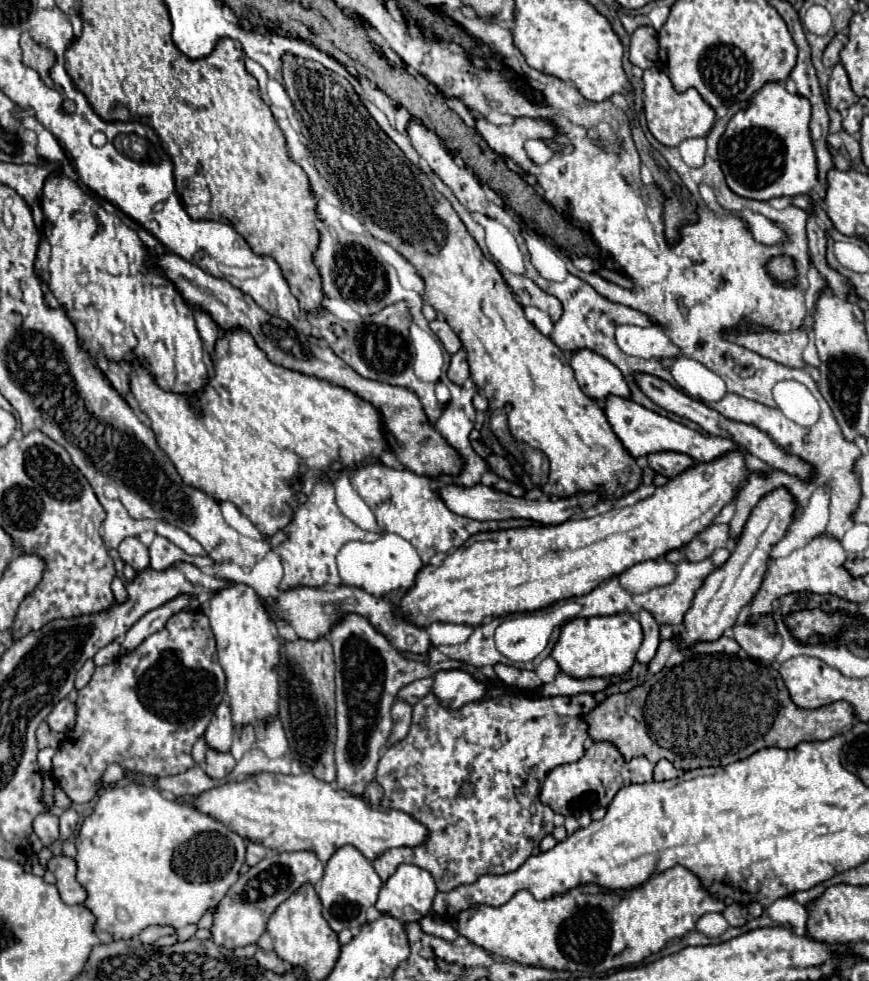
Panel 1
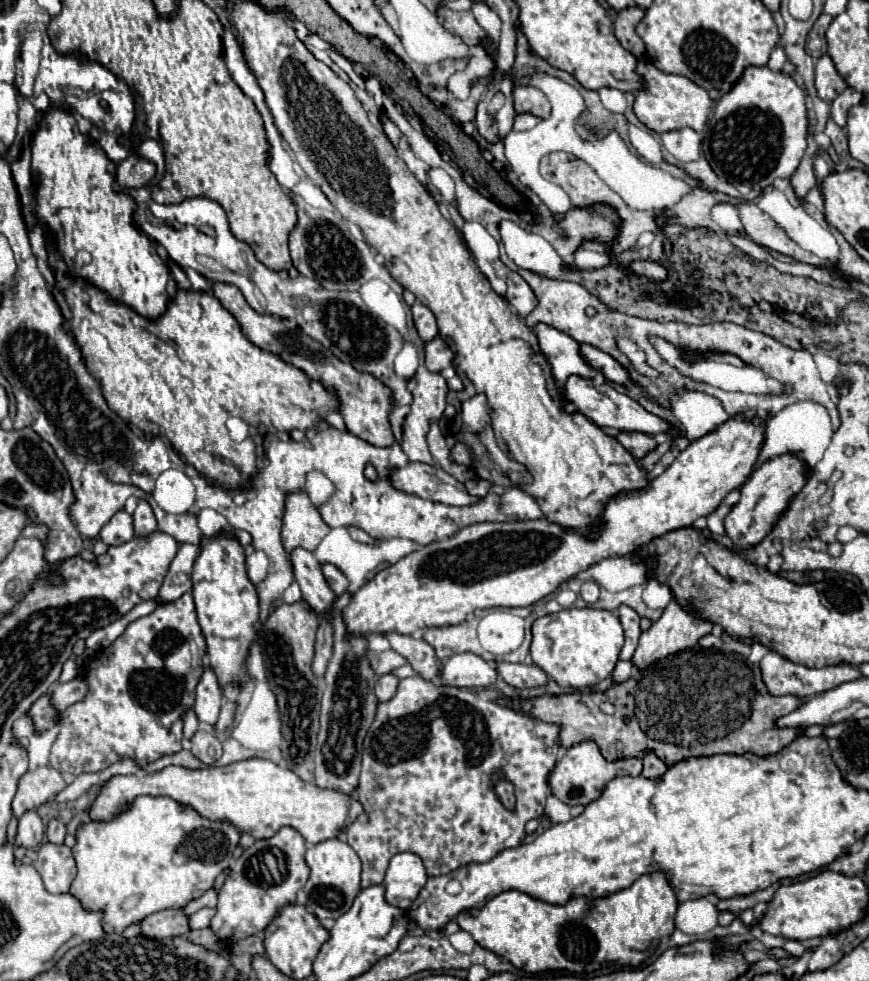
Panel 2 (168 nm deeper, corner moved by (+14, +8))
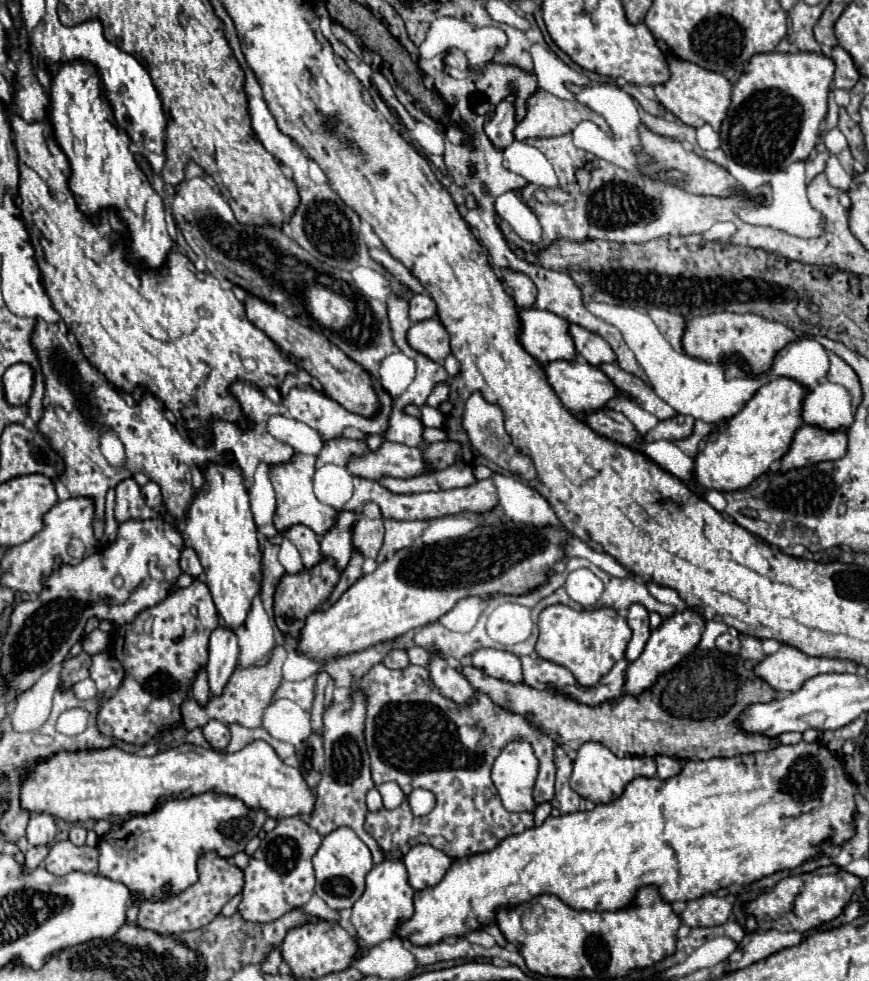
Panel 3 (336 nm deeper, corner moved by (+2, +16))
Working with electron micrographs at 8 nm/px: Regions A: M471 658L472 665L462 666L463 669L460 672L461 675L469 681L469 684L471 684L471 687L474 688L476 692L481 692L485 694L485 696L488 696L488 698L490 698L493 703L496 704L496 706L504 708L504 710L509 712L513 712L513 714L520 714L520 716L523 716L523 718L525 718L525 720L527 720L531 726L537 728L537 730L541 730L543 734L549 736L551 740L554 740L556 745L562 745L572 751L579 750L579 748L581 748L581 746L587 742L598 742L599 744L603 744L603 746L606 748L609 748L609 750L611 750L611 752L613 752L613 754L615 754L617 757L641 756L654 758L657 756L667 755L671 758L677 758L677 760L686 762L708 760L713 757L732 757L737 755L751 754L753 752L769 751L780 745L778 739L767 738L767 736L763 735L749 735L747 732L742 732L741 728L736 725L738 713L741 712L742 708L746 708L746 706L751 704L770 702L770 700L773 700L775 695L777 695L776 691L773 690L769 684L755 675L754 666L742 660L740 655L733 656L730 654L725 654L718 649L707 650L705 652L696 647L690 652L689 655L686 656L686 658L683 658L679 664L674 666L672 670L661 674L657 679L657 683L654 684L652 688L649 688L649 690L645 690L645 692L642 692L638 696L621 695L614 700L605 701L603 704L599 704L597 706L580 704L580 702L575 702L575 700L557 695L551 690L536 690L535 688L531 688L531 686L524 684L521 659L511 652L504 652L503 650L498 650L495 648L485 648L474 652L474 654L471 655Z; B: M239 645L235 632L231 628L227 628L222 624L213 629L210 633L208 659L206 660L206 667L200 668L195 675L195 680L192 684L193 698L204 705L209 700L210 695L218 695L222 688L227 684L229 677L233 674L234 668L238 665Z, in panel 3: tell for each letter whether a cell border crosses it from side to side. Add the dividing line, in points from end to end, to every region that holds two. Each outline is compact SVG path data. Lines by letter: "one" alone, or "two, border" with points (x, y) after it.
A: two, border (472, 665), (478, 667), (487, 675), (505, 682), (523, 683)
B: two, border (206, 667), (205, 671), (210, 694)

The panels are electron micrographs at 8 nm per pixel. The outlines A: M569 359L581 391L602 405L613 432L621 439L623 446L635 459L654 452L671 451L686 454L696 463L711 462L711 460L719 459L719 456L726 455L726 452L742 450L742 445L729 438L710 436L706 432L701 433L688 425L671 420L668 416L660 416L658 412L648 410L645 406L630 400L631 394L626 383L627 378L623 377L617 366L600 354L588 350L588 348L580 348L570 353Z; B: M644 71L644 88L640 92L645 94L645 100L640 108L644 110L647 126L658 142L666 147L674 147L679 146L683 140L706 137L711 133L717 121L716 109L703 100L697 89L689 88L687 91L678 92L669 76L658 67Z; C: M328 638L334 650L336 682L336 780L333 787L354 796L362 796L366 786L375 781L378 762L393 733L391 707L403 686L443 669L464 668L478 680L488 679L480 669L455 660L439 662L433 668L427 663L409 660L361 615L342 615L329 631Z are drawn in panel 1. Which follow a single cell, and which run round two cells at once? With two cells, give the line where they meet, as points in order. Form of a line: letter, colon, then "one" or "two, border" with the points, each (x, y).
A: two, border (629, 399), (610, 394), (601, 404)
B: one
C: one

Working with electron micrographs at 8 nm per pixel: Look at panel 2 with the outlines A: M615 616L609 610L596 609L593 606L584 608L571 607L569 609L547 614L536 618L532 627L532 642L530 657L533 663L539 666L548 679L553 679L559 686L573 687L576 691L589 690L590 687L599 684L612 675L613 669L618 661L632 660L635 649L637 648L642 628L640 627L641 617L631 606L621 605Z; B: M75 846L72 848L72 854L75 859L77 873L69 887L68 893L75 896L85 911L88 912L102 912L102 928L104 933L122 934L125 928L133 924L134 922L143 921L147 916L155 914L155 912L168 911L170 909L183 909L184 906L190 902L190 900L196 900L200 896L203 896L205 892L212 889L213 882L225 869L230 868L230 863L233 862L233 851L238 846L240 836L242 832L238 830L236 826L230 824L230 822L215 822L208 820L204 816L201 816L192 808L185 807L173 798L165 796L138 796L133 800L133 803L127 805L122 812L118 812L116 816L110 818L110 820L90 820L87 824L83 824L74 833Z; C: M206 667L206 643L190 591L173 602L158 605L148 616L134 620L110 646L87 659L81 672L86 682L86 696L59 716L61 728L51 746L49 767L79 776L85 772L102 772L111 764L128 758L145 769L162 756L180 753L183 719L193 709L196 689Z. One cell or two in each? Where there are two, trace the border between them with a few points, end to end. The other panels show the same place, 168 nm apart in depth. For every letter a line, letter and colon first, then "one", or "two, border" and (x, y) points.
A: two, border (618, 616), (624, 634), (618, 660)
B: one
C: one

